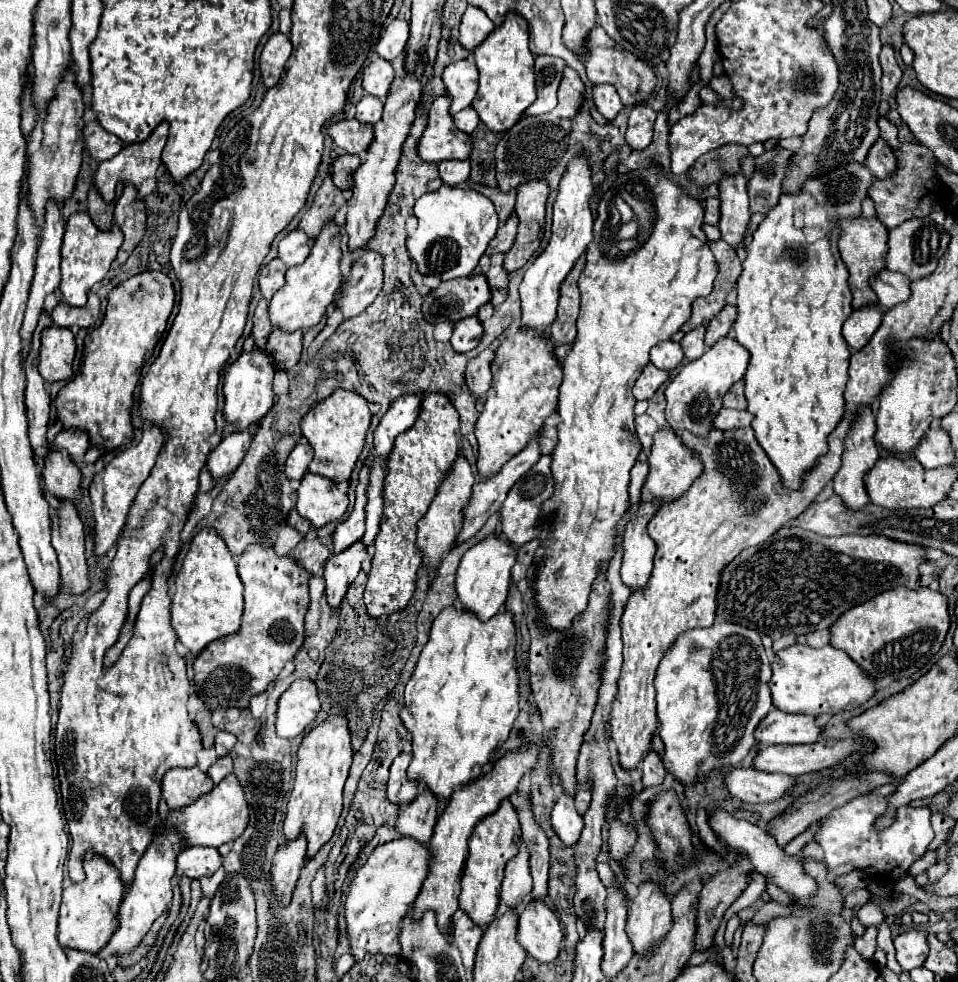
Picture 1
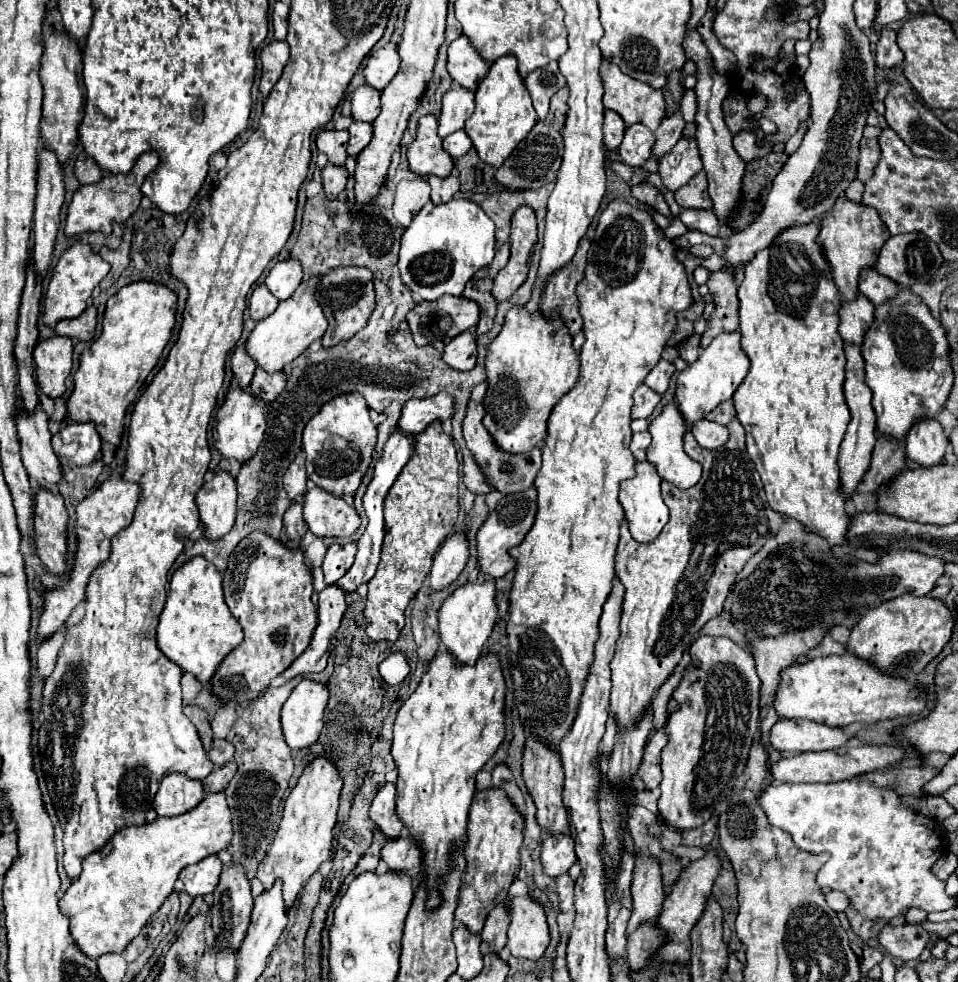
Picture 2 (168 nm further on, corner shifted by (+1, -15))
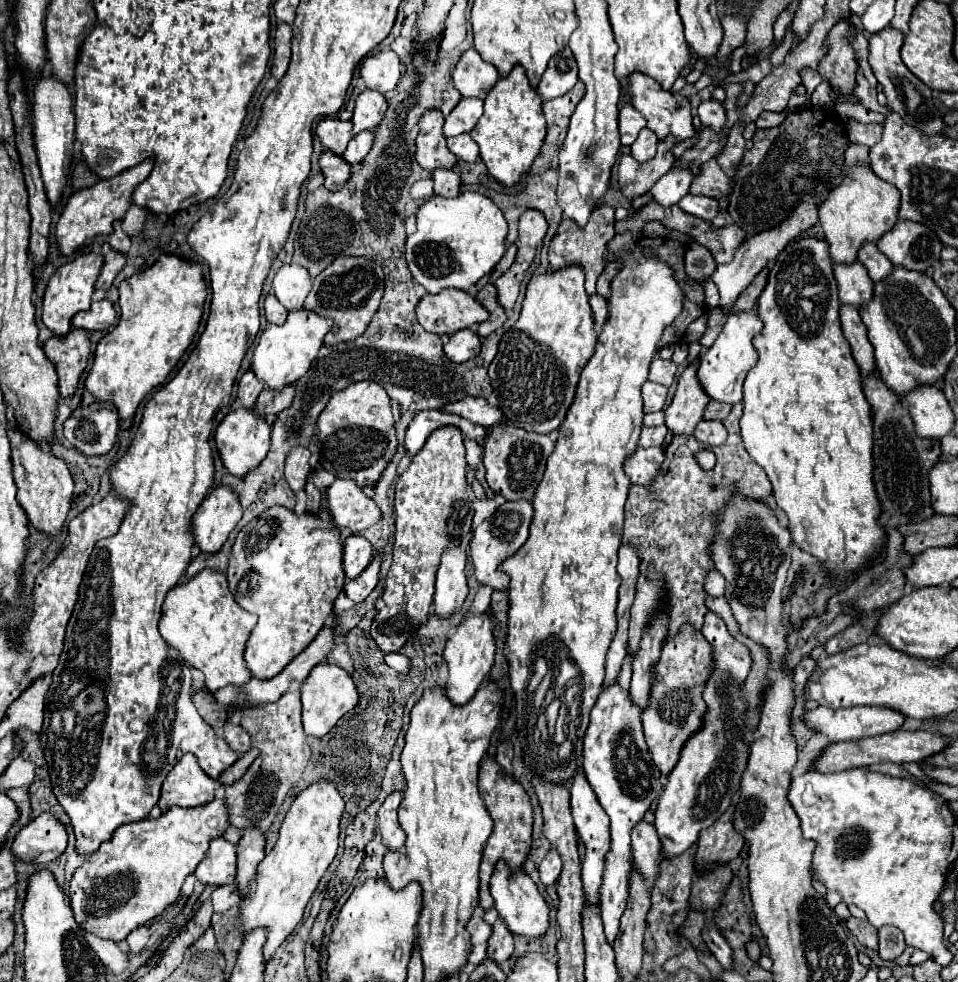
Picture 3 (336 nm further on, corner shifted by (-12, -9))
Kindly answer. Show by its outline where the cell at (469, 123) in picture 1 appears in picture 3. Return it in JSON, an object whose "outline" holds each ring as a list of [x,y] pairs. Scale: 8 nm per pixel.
{"outline":[[[466,132],[466,134],[458,134],[458,136],[452,136],[448,138],[448,148],[452,150],[452,154],[464,162],[474,162],[480,154],[478,150],[478,144],[472,140],[472,136]]]}

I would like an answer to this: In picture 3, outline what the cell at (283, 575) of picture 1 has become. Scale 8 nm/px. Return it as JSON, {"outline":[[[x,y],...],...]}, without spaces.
{"outline":[[[274,506],[240,530],[232,546],[226,576],[234,600],[244,610],[258,616],[258,624],[246,644],[246,666],[254,678],[274,678],[274,674],[282,672],[286,662],[292,662],[296,654],[300,654],[318,636],[334,608],[334,600],[344,584],[340,530],[330,520],[322,520],[312,514],[296,516],[282,506]]]}

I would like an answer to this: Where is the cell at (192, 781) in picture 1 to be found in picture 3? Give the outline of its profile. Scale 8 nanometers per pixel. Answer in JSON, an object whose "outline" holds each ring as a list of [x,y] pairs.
{"outline":[[[184,754],[178,766],[172,768],[162,784],[160,810],[166,812],[172,806],[194,808],[214,800],[214,792],[220,786],[218,780],[210,778],[196,762],[194,754]]]}

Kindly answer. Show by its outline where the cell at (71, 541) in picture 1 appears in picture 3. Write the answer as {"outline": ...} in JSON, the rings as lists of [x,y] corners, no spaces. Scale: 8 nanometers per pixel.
{"outline":[[[8,432],[12,444],[12,464],[14,478],[18,486],[18,502],[24,508],[30,524],[44,532],[48,538],[56,538],[62,534],[64,522],[72,508],[72,492],[74,480],[62,458],[56,458],[48,448],[34,444],[22,432]]]}

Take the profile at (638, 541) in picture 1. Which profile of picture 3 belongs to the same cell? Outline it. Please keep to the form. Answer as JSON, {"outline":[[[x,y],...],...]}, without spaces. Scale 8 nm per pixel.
{"outline":[[[638,448],[624,464],[624,472],[632,484],[650,488],[654,478],[662,472],[664,450],[662,448]]]}

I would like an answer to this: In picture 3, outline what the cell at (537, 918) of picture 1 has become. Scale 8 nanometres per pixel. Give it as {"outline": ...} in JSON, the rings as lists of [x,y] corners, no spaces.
{"outline":[[[498,862],[496,870],[494,870],[492,878],[490,878],[490,894],[494,898],[494,908],[498,910],[500,918],[508,924],[508,928],[514,934],[542,938],[548,932],[550,906],[542,898],[542,894],[538,892],[538,886],[532,882],[532,878],[528,874],[524,874],[522,870],[518,870],[516,876],[514,876],[514,872],[504,862]]]}

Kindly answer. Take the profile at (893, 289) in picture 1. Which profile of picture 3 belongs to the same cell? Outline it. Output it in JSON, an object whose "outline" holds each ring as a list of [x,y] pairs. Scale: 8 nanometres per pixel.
{"outline":[[[864,244],[860,248],[858,260],[866,266],[866,270],[874,282],[888,278],[888,274],[892,274],[892,270],[894,270],[894,266],[888,262],[888,258],[882,252],[878,252],[876,246],[872,246],[872,244]]]}

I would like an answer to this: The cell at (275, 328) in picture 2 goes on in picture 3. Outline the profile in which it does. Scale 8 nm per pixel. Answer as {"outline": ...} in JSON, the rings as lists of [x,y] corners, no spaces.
{"outline":[[[274,294],[266,296],[264,314],[266,314],[266,320],[272,322],[272,326],[266,328],[258,340],[258,346],[256,346],[254,358],[252,358],[252,370],[266,386],[278,390],[286,384],[300,380],[306,374],[306,370],[310,368],[318,350],[322,348],[324,336],[330,332],[332,322],[330,322],[330,318],[322,318],[306,308],[300,308],[300,310],[294,310],[288,314],[288,310],[278,302],[278,298],[274,298]]]}

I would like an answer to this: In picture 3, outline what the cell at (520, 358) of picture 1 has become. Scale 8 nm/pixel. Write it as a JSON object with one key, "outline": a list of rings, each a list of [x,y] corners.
{"outline":[[[568,266],[564,270],[556,270],[556,272],[550,272],[550,274],[544,274],[544,276],[532,276],[532,280],[528,282],[528,288],[526,288],[526,298],[522,302],[522,312],[520,312],[520,318],[518,322],[502,336],[502,342],[500,342],[500,348],[498,348],[498,354],[496,358],[492,360],[490,364],[490,380],[492,380],[492,388],[496,392],[496,398],[498,398],[498,406],[502,410],[502,414],[506,416],[506,420],[514,420],[514,424],[522,430],[528,430],[528,432],[538,432],[538,434],[550,434],[552,430],[556,430],[560,426],[560,422],[564,420],[570,404],[572,404],[572,398],[574,398],[574,392],[576,392],[576,384],[578,384],[578,378],[580,378],[580,372],[582,368],[586,366],[586,362],[592,358],[594,354],[594,348],[596,348],[596,332],[594,332],[594,320],[592,320],[592,308],[590,308],[590,302],[588,302],[588,294],[584,290],[584,272],[582,268],[578,266]]]}

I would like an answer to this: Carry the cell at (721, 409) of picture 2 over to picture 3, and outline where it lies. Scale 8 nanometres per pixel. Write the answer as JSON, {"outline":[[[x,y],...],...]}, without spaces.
{"outline":[[[708,402],[704,418],[706,420],[724,420],[732,410],[732,404],[722,404],[722,402]]]}

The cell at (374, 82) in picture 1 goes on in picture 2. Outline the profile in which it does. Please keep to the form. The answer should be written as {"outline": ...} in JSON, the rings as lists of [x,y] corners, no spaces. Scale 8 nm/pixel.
{"outline":[[[367,84],[359,86],[351,98],[351,118],[355,122],[373,122],[381,110],[379,98],[381,94],[377,90],[369,88]]]}

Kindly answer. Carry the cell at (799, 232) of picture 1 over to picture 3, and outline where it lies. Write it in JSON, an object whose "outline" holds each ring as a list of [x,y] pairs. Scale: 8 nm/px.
{"outline":[[[800,238],[800,240],[792,240],[774,260],[770,274],[768,274],[768,282],[766,288],[762,290],[756,310],[758,316],[764,322],[762,332],[754,338],[754,346],[758,350],[758,364],[748,372],[746,380],[744,380],[744,416],[740,420],[740,428],[742,428],[742,438],[744,438],[744,446],[748,450],[748,454],[752,456],[752,460],[756,464],[760,464],[764,468],[764,472],[768,474],[770,482],[772,482],[772,490],[774,490],[774,498],[778,502],[778,506],[788,514],[790,520],[790,534],[794,538],[794,542],[810,552],[812,556],[820,558],[820,562],[824,562],[830,570],[834,570],[838,574],[838,578],[850,578],[850,574],[858,572],[862,566],[866,566],[866,562],[878,554],[882,550],[882,540],[884,540],[884,530],[878,524],[878,514],[880,514],[880,502],[874,490],[874,482],[872,482],[872,422],[870,422],[870,404],[866,402],[866,396],[862,394],[862,378],[860,378],[860,368],[852,356],[850,344],[842,334],[842,326],[840,326],[840,302],[838,302],[838,284],[834,278],[834,268],[832,268],[832,258],[830,258],[830,250],[828,250],[828,242],[822,238]]]}

